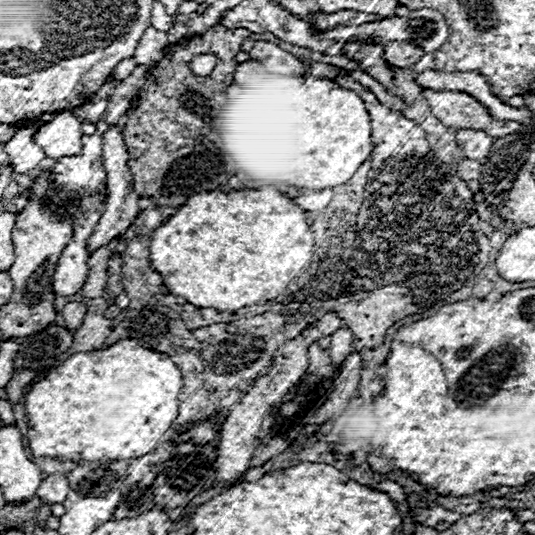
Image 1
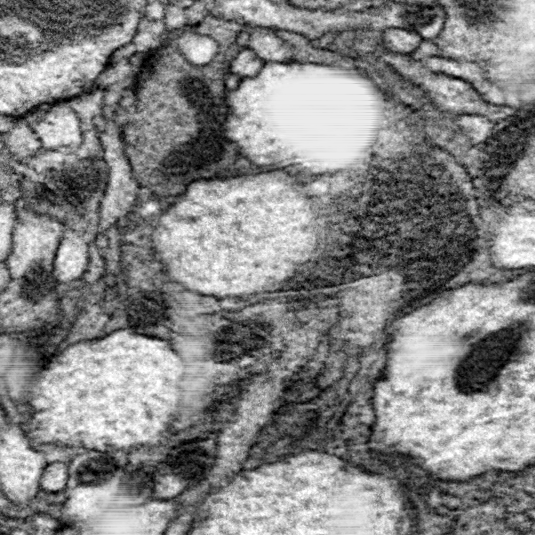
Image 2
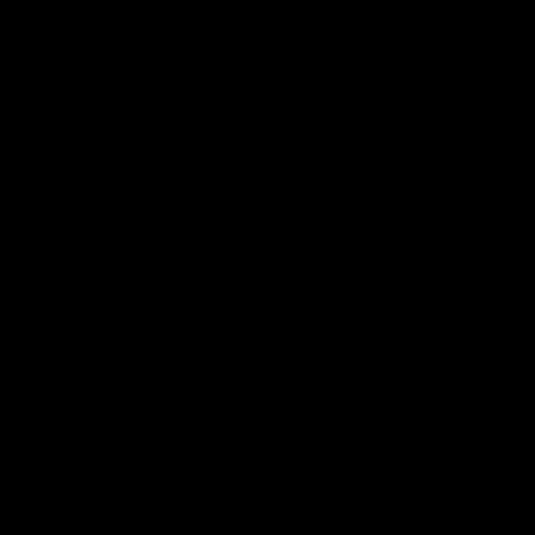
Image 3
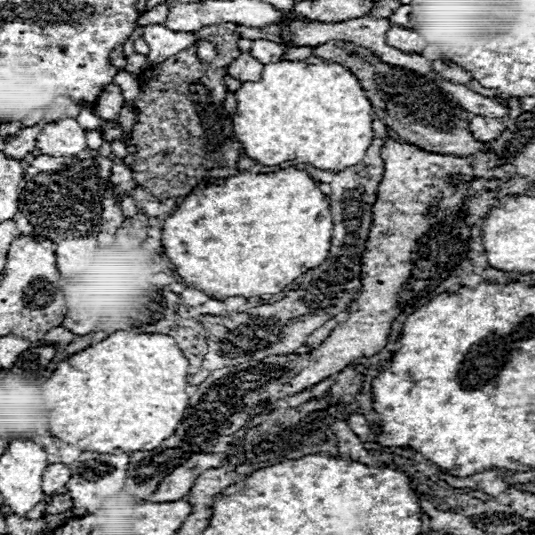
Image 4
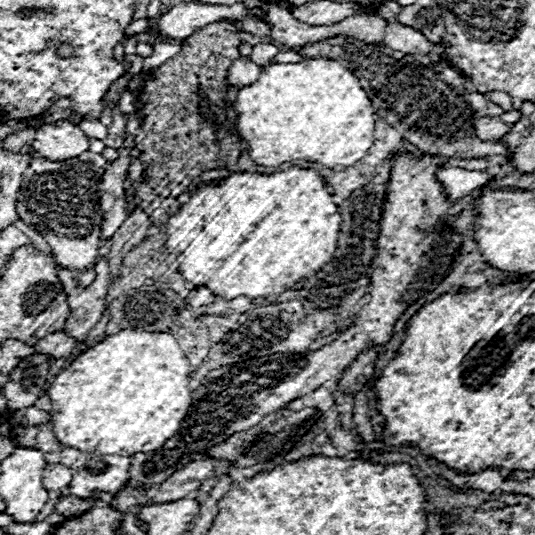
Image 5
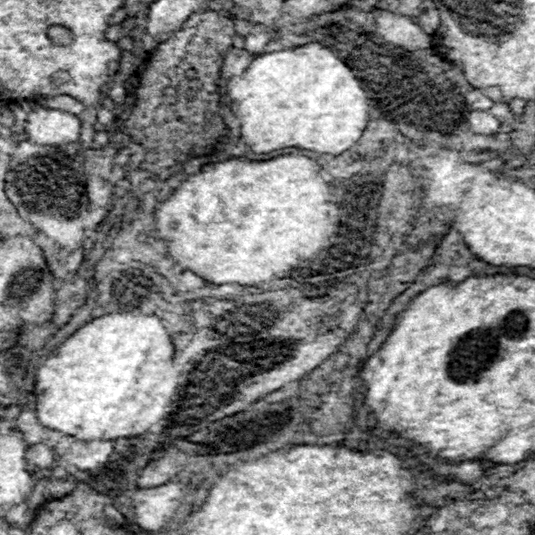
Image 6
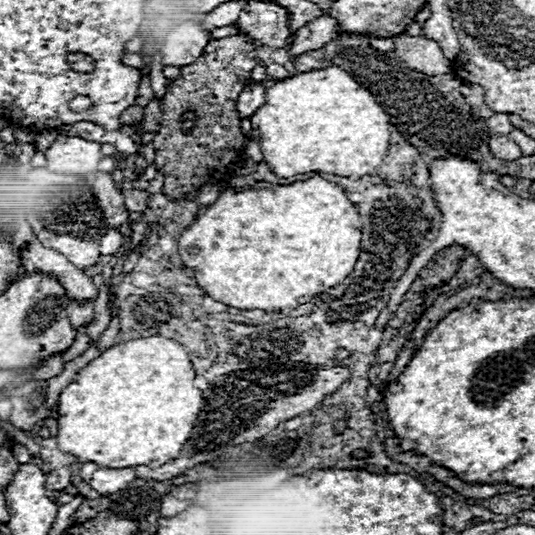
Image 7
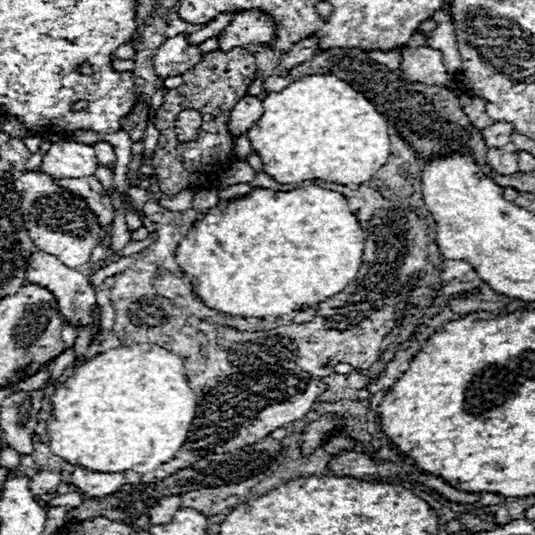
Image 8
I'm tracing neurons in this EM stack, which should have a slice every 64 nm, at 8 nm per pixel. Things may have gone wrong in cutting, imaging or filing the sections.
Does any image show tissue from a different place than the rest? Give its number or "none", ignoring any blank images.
none

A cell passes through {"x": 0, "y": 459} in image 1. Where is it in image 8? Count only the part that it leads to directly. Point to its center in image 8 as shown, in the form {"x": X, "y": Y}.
{"x": 21, "y": 520}

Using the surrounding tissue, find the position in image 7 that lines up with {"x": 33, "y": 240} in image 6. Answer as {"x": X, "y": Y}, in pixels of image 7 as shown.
{"x": 53, "y": 266}

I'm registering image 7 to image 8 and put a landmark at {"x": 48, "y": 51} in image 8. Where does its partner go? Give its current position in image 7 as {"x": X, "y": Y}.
{"x": 50, "y": 49}

